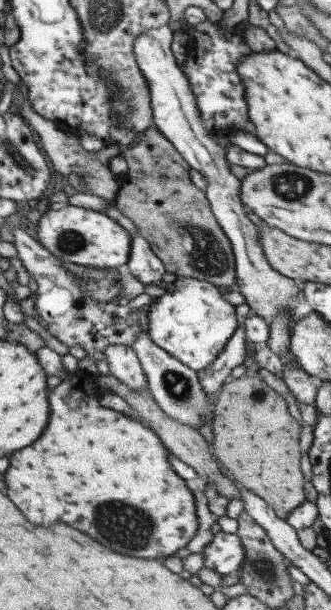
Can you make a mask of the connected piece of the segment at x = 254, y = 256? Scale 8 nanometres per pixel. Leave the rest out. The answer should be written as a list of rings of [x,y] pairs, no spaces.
[[[168,26],[141,31],[133,43],[133,54],[138,69],[147,81],[150,94],[150,107],[153,111],[155,126],[181,154],[184,161],[207,179],[206,198],[209,199],[210,209],[217,223],[229,238],[235,258],[236,283],[246,299],[246,304],[255,311],[257,316],[265,317],[265,322],[271,325],[273,317],[285,314],[285,309],[294,309],[298,313],[287,326],[289,331],[297,324],[304,304],[299,300],[299,289],[293,279],[275,271],[265,253],[259,239],[258,227],[251,222],[249,215],[243,209],[240,198],[241,180],[229,170],[226,159],[226,148],[220,145],[207,133],[203,119],[199,117],[196,100],[190,91],[191,85],[187,77],[180,71],[179,65],[171,51],[173,31]]]

